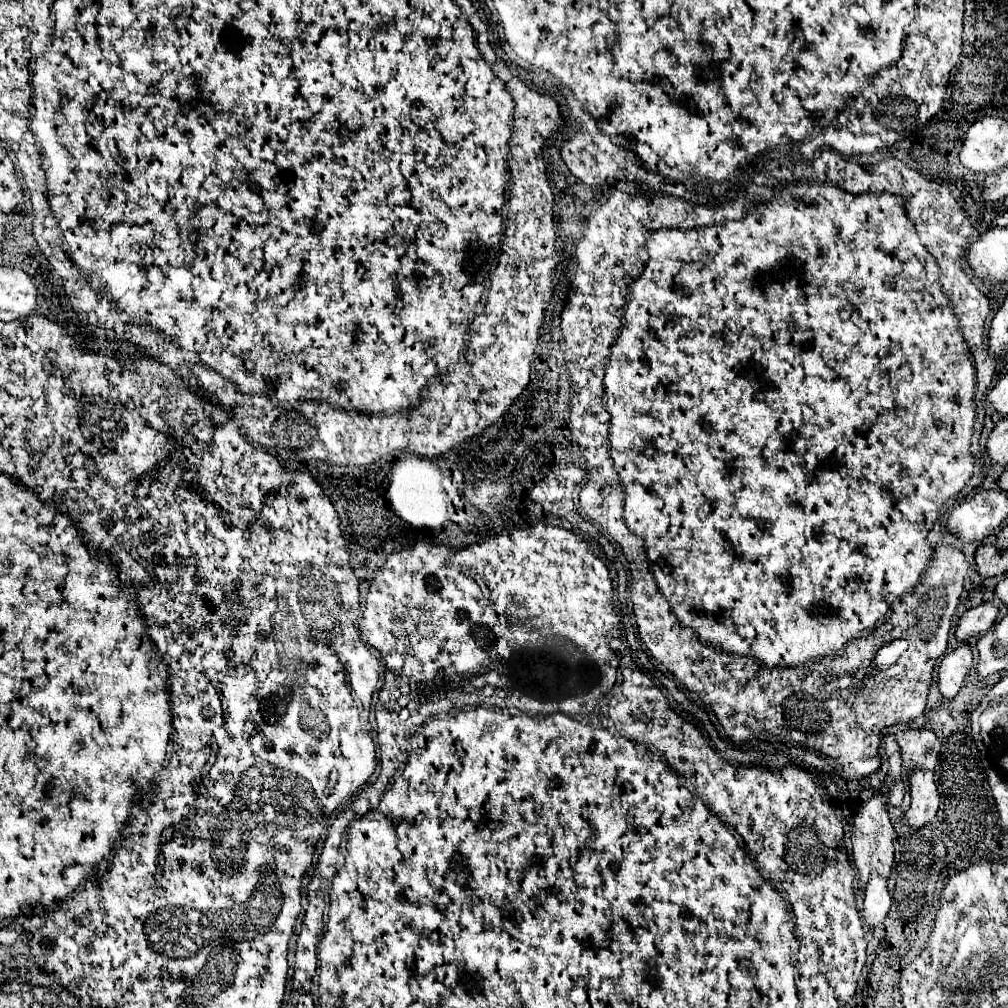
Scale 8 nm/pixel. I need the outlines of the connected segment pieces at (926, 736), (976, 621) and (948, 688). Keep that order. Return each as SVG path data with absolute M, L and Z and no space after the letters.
M897 731L897 745L899 745L899 753L901 753L901 779L903 779L903 787L905 787L905 799L899 805L901 813L905 813L907 805L909 805L909 781L907 781L907 773L909 769L915 767L923 767L933 771L937 765L937 757L939 757L939 741L935 737L933 731Z
M987 601L983 605L979 605L979 607L967 609L961 615L961 619L957 621L957 627L955 627L957 641L965 643L969 637L977 637L977 635L987 633L995 625L997 611L999 611L997 601Z
M961 645L955 651L951 651L949 655L945 655L945 659L939 665L939 673L937 673L939 693L945 699L953 699L959 693L969 669L971 669L971 663L973 663L973 655L971 655L969 645Z

